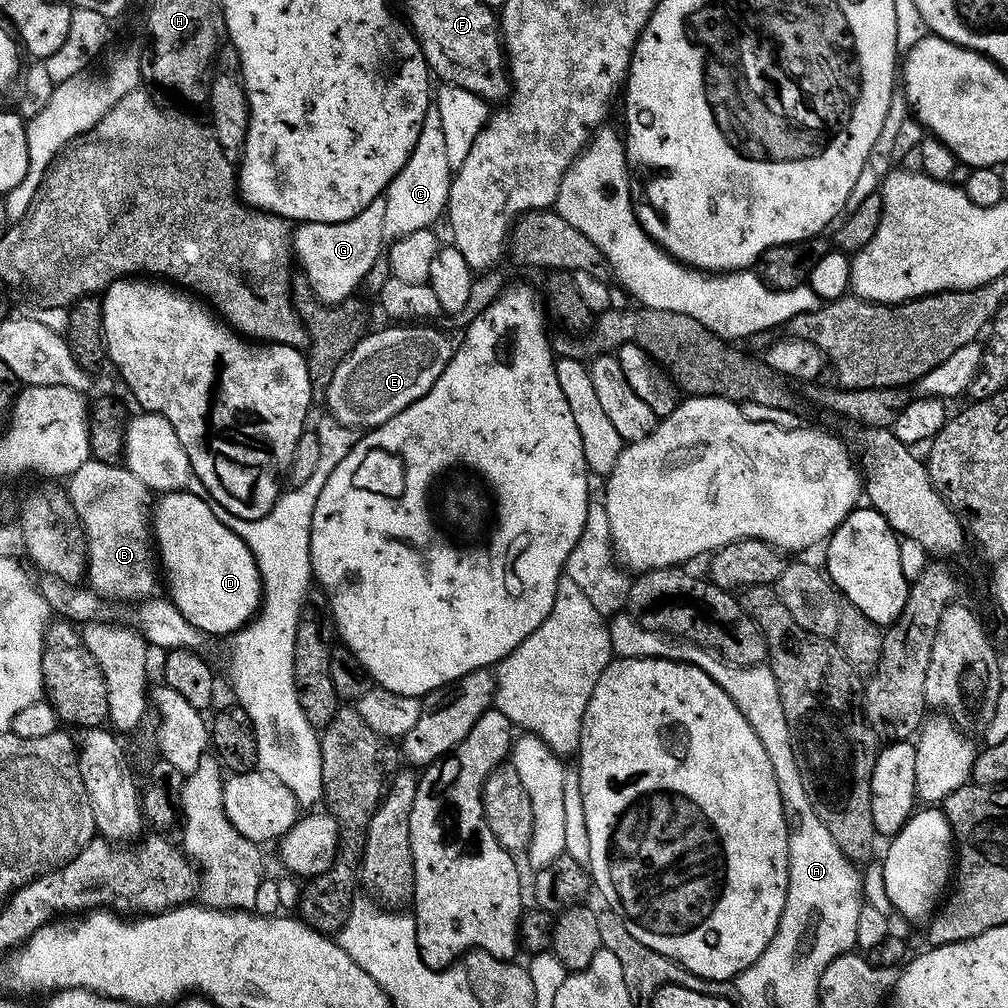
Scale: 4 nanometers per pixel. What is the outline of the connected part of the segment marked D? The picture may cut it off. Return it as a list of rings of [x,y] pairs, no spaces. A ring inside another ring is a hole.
[[[192,490],[165,492],[150,512],[154,547],[162,576],[168,579],[167,599],[201,634],[224,636],[243,628],[260,606],[260,571],[242,538],[220,521],[217,509],[203,495]]]

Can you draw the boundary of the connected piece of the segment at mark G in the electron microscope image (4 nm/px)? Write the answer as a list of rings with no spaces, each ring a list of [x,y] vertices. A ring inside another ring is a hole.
[[[385,197],[374,199],[353,219],[342,223],[310,223],[305,221],[293,231],[292,248],[297,265],[306,271],[313,292],[323,296],[340,296],[349,299],[369,271],[379,263],[386,238],[382,225],[386,211]]]

